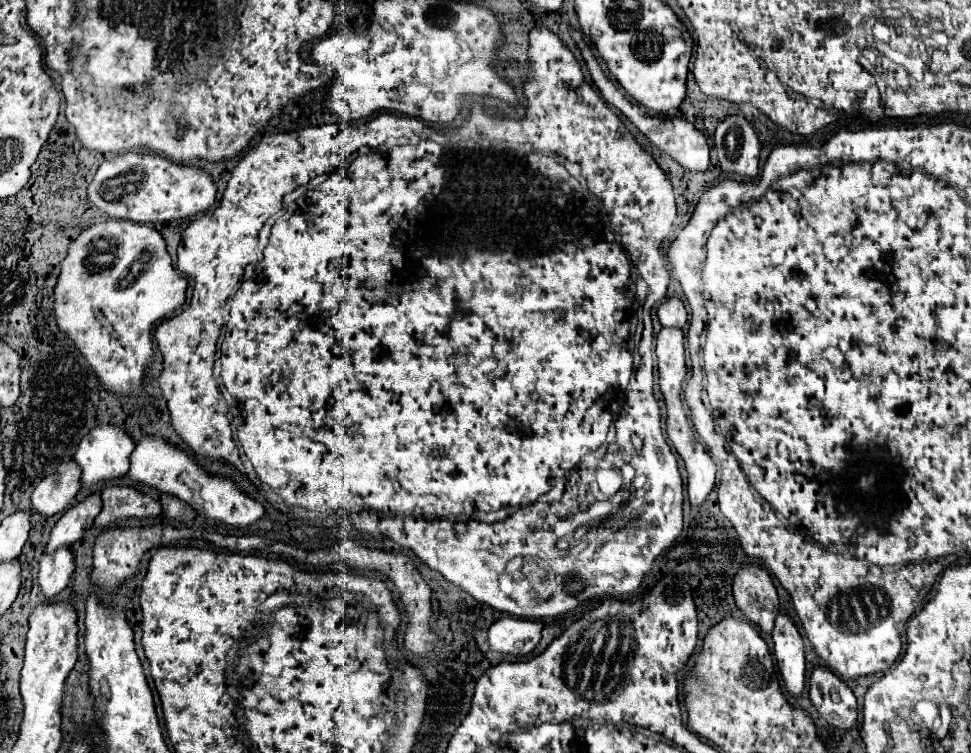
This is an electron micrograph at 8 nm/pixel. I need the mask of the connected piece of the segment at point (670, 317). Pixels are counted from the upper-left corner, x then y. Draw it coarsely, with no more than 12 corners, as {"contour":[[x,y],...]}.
{"contour":[[678,296],[658,306],[662,326],[684,328],[688,312]]}

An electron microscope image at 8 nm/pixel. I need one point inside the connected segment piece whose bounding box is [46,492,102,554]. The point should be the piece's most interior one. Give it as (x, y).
(77, 519)

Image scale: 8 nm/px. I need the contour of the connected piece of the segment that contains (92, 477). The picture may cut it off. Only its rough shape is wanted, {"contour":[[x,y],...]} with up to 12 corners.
{"contour":[[118,424],[94,426],[74,454],[82,486],[124,476],[134,440]]}

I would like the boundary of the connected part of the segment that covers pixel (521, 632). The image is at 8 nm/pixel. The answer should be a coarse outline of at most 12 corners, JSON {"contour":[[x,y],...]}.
{"contour":[[500,618],[488,630],[490,648],[514,656],[540,642],[538,620]]}

